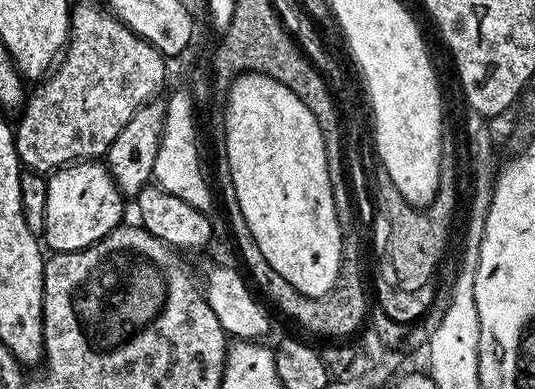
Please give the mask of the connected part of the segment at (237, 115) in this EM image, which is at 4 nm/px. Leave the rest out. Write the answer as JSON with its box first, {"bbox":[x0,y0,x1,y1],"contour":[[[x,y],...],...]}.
{"bbox":[225,72,344,297],"contour":[[[244,72],[237,76],[231,83],[229,93],[225,95],[225,130],[226,137],[226,165],[230,168],[230,185],[234,188],[234,197],[238,200],[238,209],[242,212],[242,217],[246,220],[245,232],[256,239],[256,247],[260,247],[260,255],[268,259],[272,271],[282,277],[283,282],[293,292],[303,293],[309,297],[322,297],[334,288],[338,281],[338,273],[342,269],[342,246],[344,244],[344,230],[338,223],[338,208],[332,195],[332,183],[330,182],[330,172],[326,162],[326,139],[322,131],[322,121],[319,114],[313,113],[306,106],[307,102],[301,97],[297,97],[284,83],[272,79],[267,74]]]}

